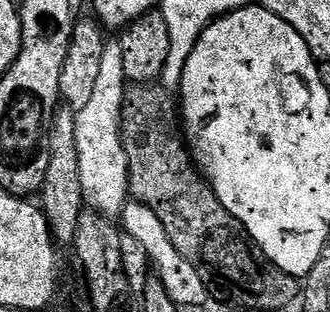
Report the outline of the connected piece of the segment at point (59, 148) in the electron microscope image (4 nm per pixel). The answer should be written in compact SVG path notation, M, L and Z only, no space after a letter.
M68 109L58 110L54 115L49 130L51 161L47 161L47 177L43 177L43 185L39 192L39 206L49 222L54 240L61 245L72 244L79 217L87 207L83 197L83 181L79 181L79 145L75 145L76 120L76 114Z

